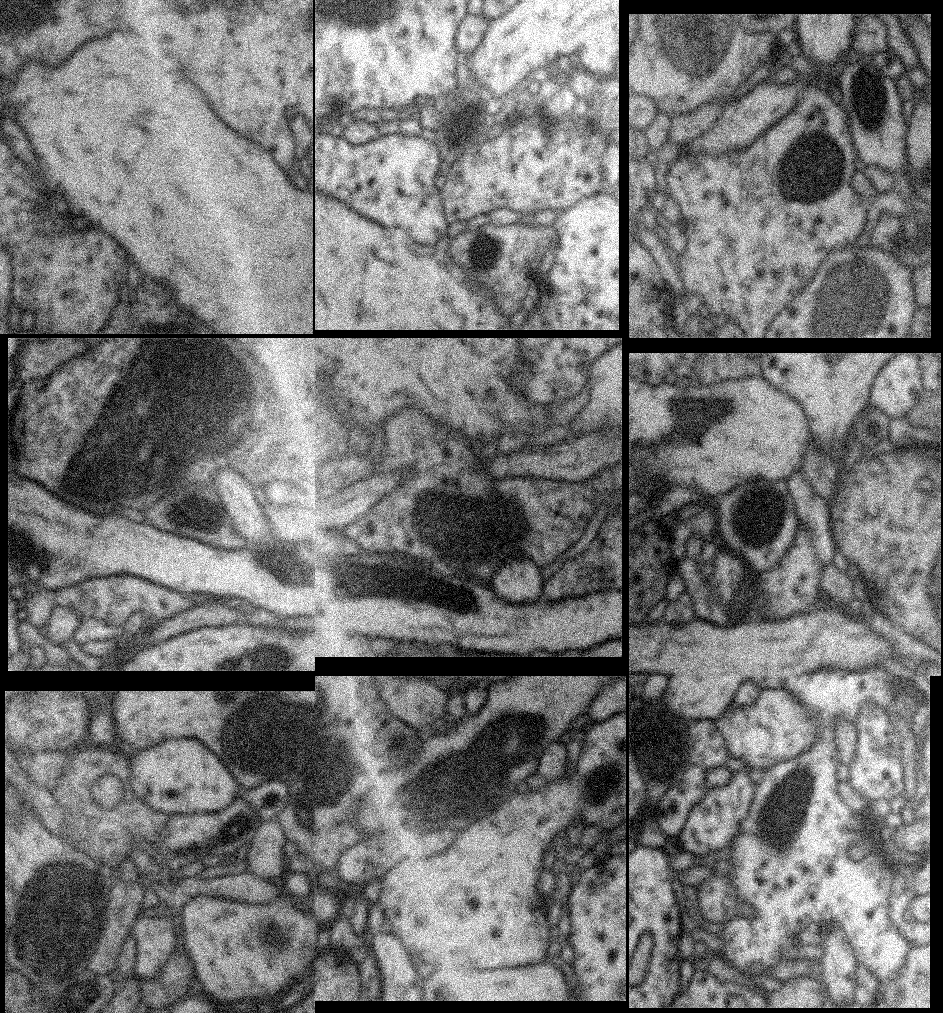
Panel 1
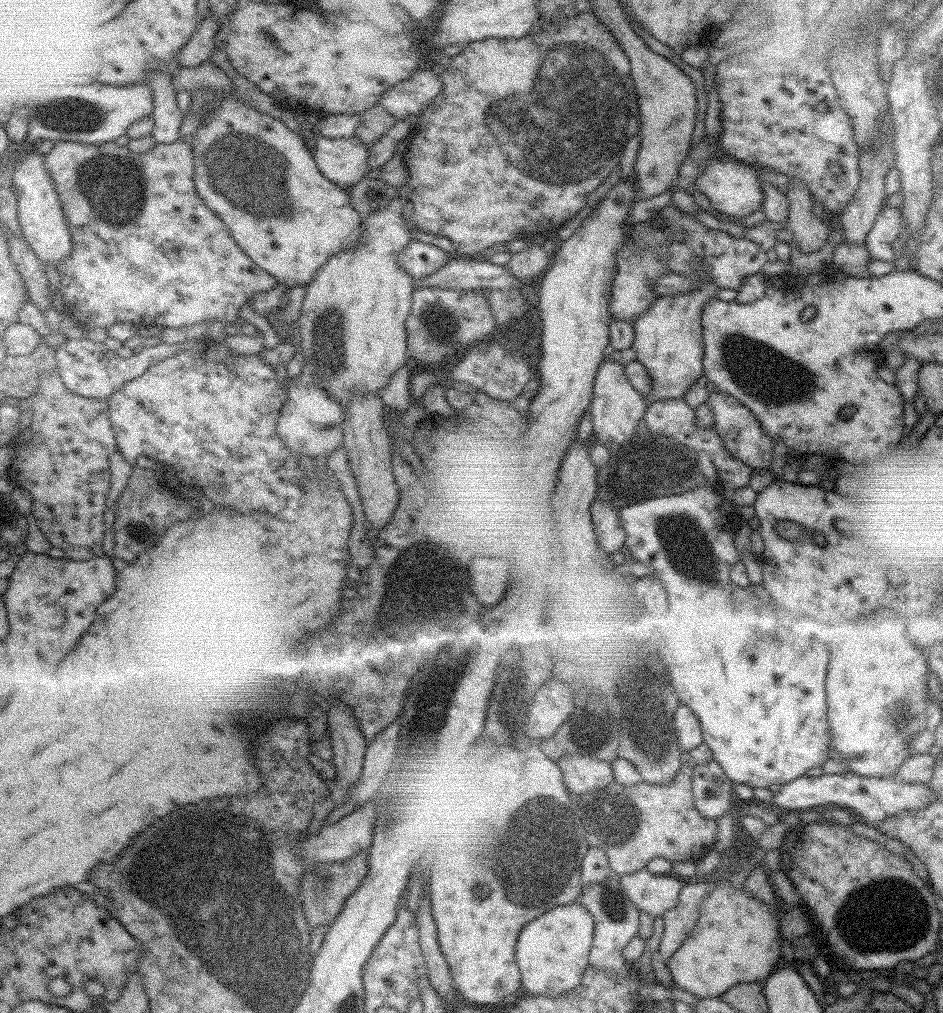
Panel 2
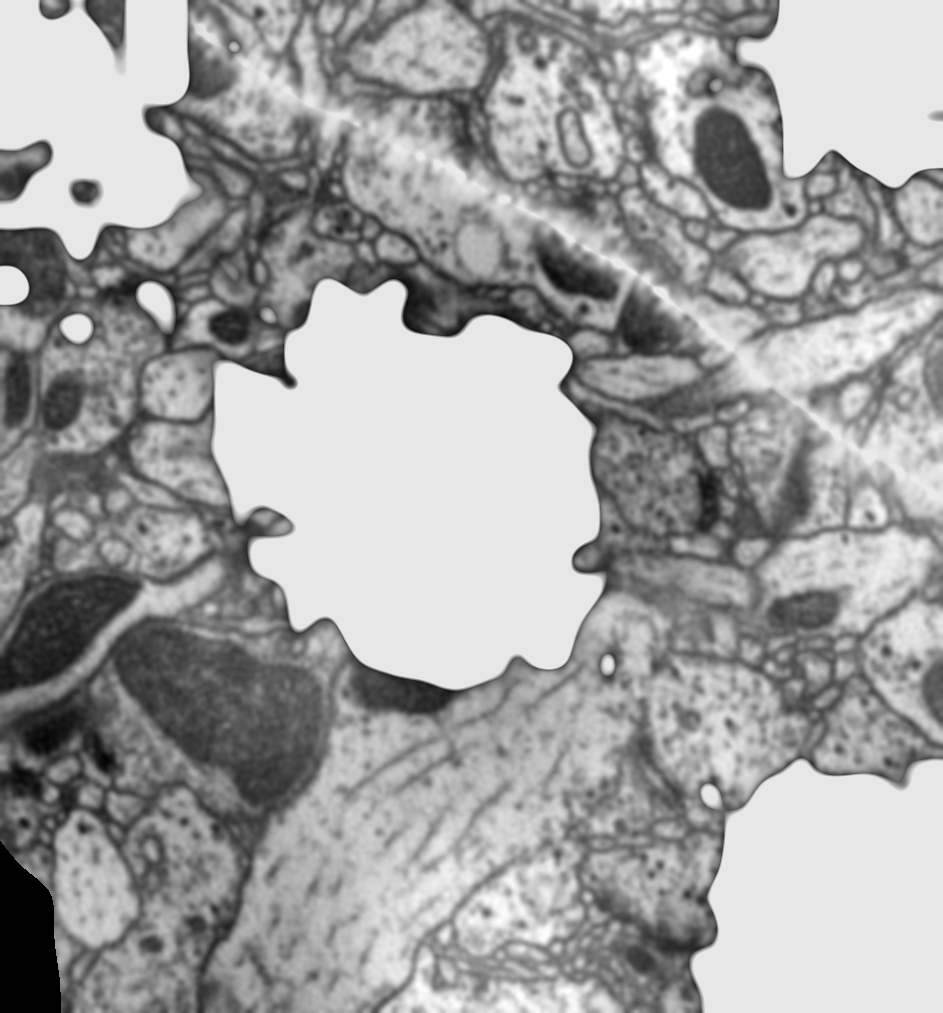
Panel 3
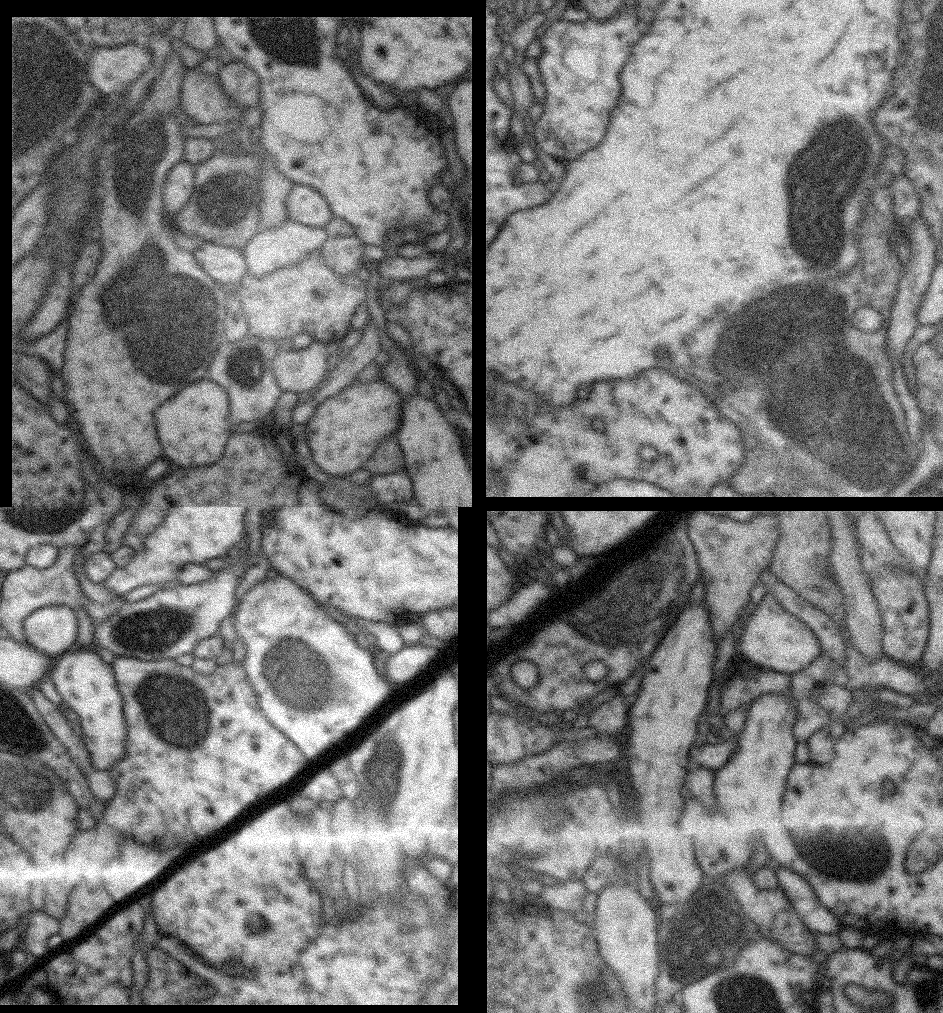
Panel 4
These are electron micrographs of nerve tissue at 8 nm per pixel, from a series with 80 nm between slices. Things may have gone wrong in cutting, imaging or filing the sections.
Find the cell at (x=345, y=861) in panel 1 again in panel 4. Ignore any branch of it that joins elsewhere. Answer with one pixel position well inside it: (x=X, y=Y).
(x=345, y=255)

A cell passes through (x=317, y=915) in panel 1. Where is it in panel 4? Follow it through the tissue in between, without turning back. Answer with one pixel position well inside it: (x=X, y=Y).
(x=341, y=434)

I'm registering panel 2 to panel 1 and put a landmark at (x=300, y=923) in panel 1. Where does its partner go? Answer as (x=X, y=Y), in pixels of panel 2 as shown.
(x=723, y=873)

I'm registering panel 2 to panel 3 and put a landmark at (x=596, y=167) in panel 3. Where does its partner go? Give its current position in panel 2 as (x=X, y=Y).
(x=771, y=511)

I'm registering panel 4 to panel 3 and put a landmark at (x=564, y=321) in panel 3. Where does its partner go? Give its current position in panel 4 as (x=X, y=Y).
(x=225, y=40)

